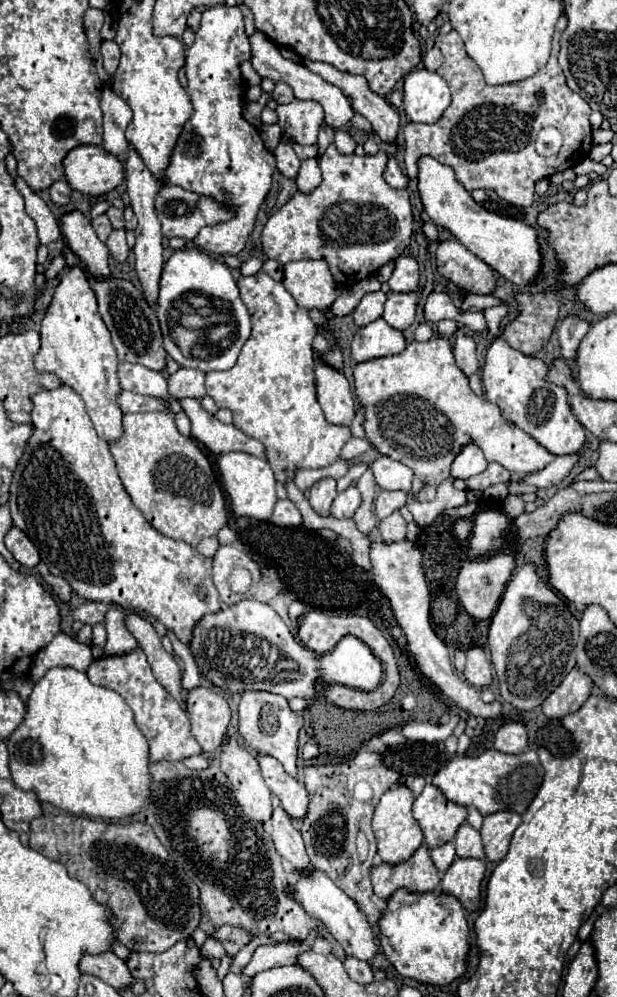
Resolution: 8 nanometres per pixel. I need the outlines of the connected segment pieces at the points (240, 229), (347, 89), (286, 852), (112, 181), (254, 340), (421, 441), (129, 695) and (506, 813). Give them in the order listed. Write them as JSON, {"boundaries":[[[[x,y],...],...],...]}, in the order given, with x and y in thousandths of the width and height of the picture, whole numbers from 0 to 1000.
{"boundaries":[[[[352,4],[352,6],[335,8],[329,12],[326,28],[316,34],[316,42],[310,48],[303,48],[303,58],[300,58],[300,70],[303,70],[303,80],[306,80],[303,94],[313,102],[316,112],[297,126],[297,132],[277,156],[277,164],[267,173],[267,181],[274,185],[290,185],[300,191],[339,197],[368,207],[387,207],[384,217],[378,221],[352,225],[352,227],[335,227],[313,241],[316,247],[323,247],[326,251],[339,255],[387,255],[394,251],[404,239],[404,233],[410,231],[417,211],[439,189],[439,175],[446,173],[446,156],[426,146],[420,132],[391,114],[394,84],[391,84],[387,64],[394,60],[404,60],[404,38],[394,28],[394,16],[391,16],[387,6],[371,8],[365,4]]],[[[491,60],[491,64],[517,74],[527,82],[546,86],[569,102],[572,110],[588,114],[605,130],[614,134],[618,140],[637,142],[647,130],[647,114],[643,110],[614,94],[605,94],[598,90],[598,84],[592,82],[588,76],[572,76],[562,72],[549,72],[543,66],[527,64],[527,62],[507,62],[507,60]]],[[[455,808],[442,810],[439,828],[442,828],[439,841],[446,845],[449,855],[459,861],[465,861],[478,871],[498,873],[504,869],[504,865],[501,865],[501,859],[494,857],[494,849],[491,849],[488,837],[485,837],[481,830],[475,830],[468,816]]],[[[125,146],[105,160],[105,179],[118,191],[138,197],[164,197],[199,183],[196,162],[164,146]]],[[[417,273],[413,277],[387,279],[384,285],[391,301],[404,309],[410,331],[374,371],[332,375],[335,395],[355,409],[378,413],[378,425],[387,431],[429,445],[446,479],[465,483],[481,469],[524,469],[540,465],[569,439],[569,429],[530,423],[514,403],[504,349],[514,327],[498,311],[481,307],[459,285],[436,279],[436,275]]],[[[705,335],[692,343],[663,343],[660,349],[650,355],[640,357],[621,357],[595,363],[582,363],[575,367],[575,395],[582,399],[582,405],[592,407],[592,433],[595,441],[624,457],[656,463],[660,467],[669,467],[673,479],[669,479],[669,495],[682,491],[689,483],[712,487],[718,481],[731,479],[731,463],[741,457],[741,451],[754,447],[754,443],[773,445],[783,453],[789,463],[809,463],[818,467],[828,475],[848,477],[880,471],[890,463],[900,461],[900,457],[883,451],[867,439],[851,435],[841,427],[818,421],[806,407],[789,403],[780,397],[770,397],[760,389],[760,381],[737,365],[734,351],[724,339]]],[[[219,650],[216,654],[199,658],[170,658],[170,660],[151,662],[151,666],[141,672],[141,678],[151,686],[186,692],[209,706],[209,710],[219,716],[219,726],[225,728],[232,738],[241,742],[245,764],[297,762],[303,758],[329,756],[326,748],[319,746],[319,742],[306,732],[306,718],[300,710],[251,682],[245,668],[238,666],[235,654],[229,650]]],[[[815,812],[815,814],[786,818],[783,830],[780,830],[780,841],[786,847],[789,863],[812,865],[818,861],[828,839],[841,826],[844,826],[844,818],[828,812]]]]}

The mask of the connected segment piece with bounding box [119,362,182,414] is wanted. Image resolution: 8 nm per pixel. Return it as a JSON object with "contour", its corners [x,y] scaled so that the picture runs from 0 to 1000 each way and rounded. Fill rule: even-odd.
{"contour":[[[196,363],[193,365],[193,381],[196,381],[199,391],[264,399],[276,404],[280,414],[287,415],[295,412],[292,405],[274,395],[271,381],[261,373],[251,373],[238,367],[229,367],[229,365]]]}

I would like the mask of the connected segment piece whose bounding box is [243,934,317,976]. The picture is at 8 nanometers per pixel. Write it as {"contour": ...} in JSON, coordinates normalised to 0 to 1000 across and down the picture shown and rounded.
{"contour":[[[501,937],[501,941],[494,941],[485,947],[481,947],[481,943],[459,943],[446,949],[420,949],[410,955],[410,961],[397,969],[394,977],[397,979],[413,979],[417,975],[442,971],[442,969],[475,967],[481,963],[481,959],[488,959],[491,955],[498,955],[504,951],[504,945],[511,945],[511,941],[514,941],[514,937]]]}

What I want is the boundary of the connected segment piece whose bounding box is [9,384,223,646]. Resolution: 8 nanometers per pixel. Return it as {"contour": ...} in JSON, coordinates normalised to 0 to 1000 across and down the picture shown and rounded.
{"contour":[[[99,385],[96,389],[89,391],[70,391],[63,395],[53,397],[53,413],[50,413],[50,419],[53,419],[53,437],[47,439],[44,447],[41,447],[41,453],[21,473],[21,483],[18,483],[18,497],[15,497],[15,510],[18,510],[18,520],[21,520],[21,526],[28,530],[34,530],[47,542],[57,546],[66,562],[76,566],[79,574],[86,578],[96,578],[102,582],[112,584],[112,588],[138,602],[157,602],[157,604],[170,604],[170,606],[196,606],[199,610],[216,610],[229,616],[238,616],[238,618],[248,618],[254,620],[264,628],[274,628],[274,632],[297,644],[306,648],[310,644],[310,638],[313,638],[313,630],[316,626],[332,618],[332,616],[345,616],[345,614],[355,614],[361,610],[358,606],[358,600],[355,600],[355,594],[342,582],[342,566],[345,562],[342,560],[332,560],[326,558],[316,550],[310,550],[306,546],[300,544],[287,544],[280,540],[271,540],[264,538],[261,534],[254,534],[238,522],[235,518],[229,516],[229,512],[219,510],[219,506],[212,504],[209,495],[203,493],[199,485],[196,485],[196,479],[190,475],[190,469],[186,469],[186,463],[183,463],[183,457],[177,453],[177,445],[170,441],[164,441],[151,429],[151,423],[147,419],[141,417],[141,411],[138,411],[138,403],[131,401],[131,397],[115,391],[112,387]]]}

